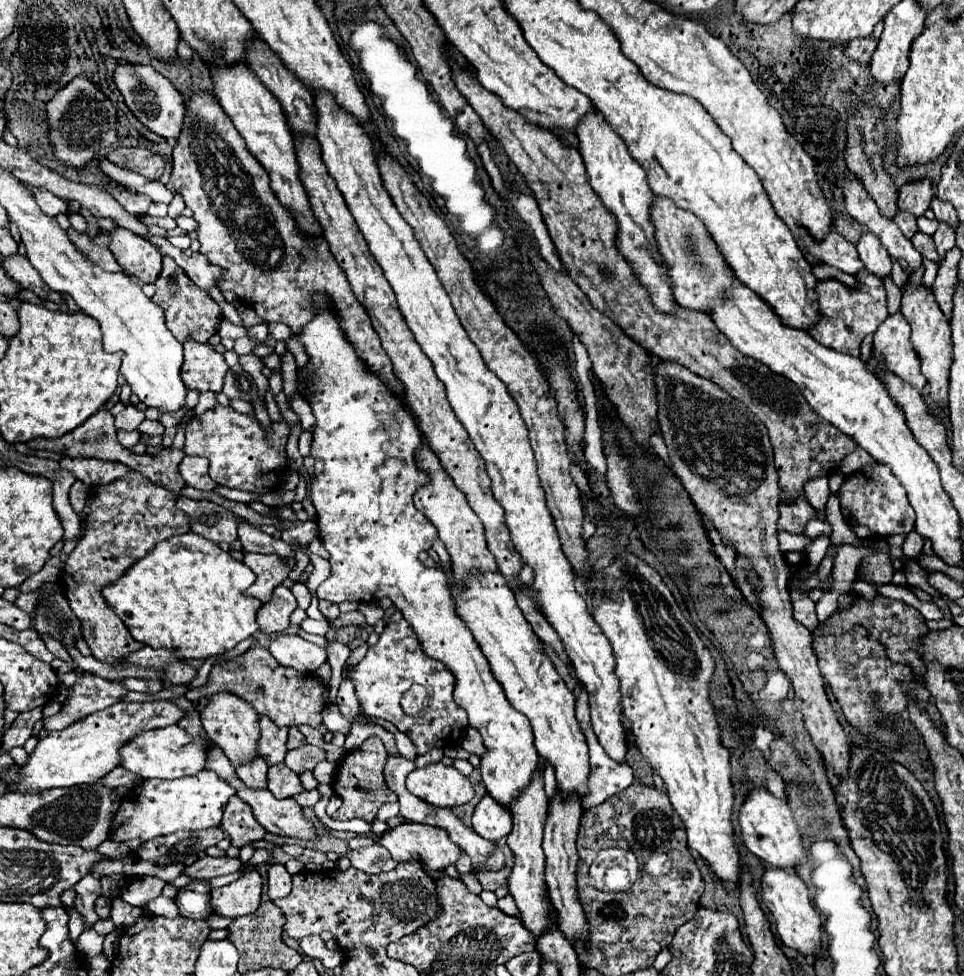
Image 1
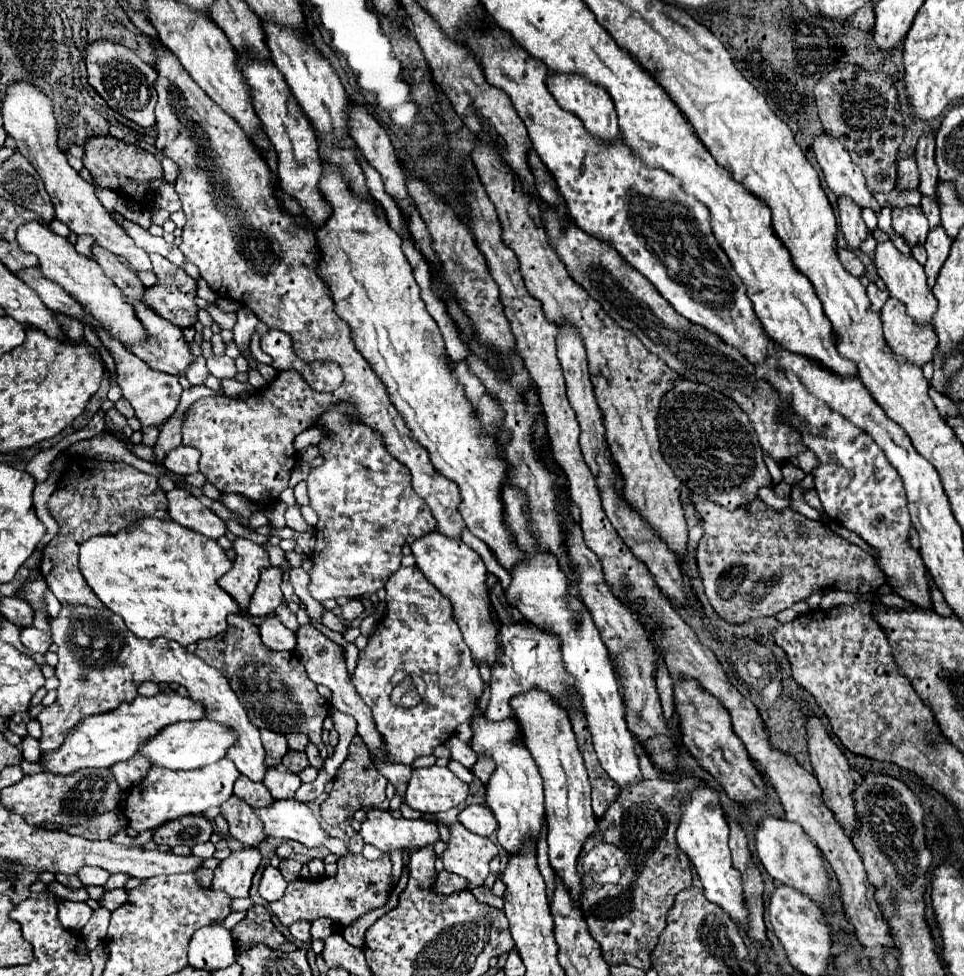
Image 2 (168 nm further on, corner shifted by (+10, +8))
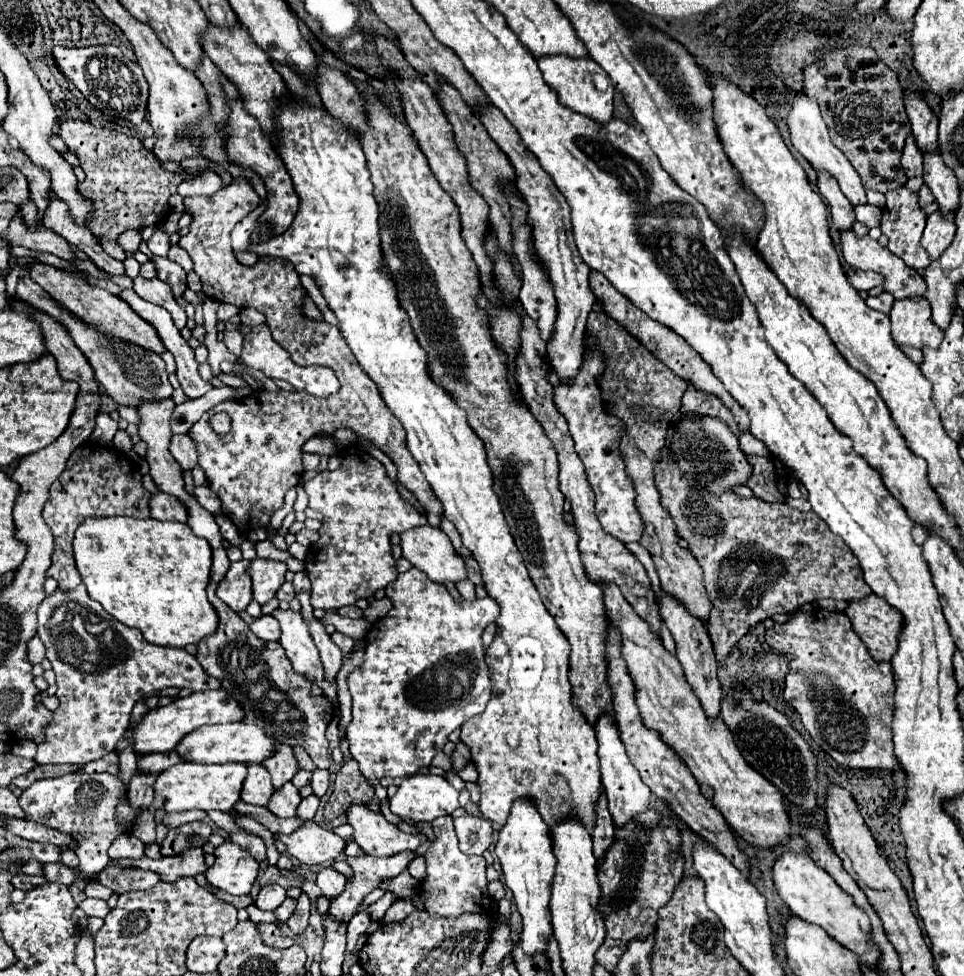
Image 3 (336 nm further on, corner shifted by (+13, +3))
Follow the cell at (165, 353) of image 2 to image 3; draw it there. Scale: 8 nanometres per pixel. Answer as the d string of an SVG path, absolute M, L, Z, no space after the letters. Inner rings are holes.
M30 262L28 266L30 266L30 278L36 284L40 284L56 302L60 302L66 310L70 310L78 318L82 318L82 320L98 326L108 336L114 334L120 340L130 340L130 342L134 342L134 344L138 344L142 348L154 350L158 354L166 350L164 344L162 344L162 340L158 340L158 334L154 332L154 328L150 328L150 324L146 324L146 320L142 320L132 308L128 308L128 304L122 298L118 298L118 296L114 296L114 294L110 294L110 292L106 292L102 288L96 288L96 286L88 284L80 276L74 276L74 274L64 272L64 270L52 268L48 264Z

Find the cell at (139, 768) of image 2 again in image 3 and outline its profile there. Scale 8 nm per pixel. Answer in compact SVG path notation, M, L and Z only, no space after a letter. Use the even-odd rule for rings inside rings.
M176 750L170 752L154 752L150 756L140 756L138 758L138 768L140 770L148 770L150 774L158 774L168 770L170 766L182 762L182 756Z

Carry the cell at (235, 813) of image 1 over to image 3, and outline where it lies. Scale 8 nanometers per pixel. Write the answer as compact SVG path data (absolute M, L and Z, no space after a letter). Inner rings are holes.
M236 832L236 834L230 834L230 840L236 842L240 848L248 850L256 862L266 860L266 846L264 846L262 838L254 836L254 834L246 834L246 832Z

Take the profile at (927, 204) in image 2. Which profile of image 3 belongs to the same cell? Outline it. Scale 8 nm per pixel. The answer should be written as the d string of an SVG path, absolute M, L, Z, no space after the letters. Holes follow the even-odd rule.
M924 184L922 188L920 188L920 208L926 212L926 214L932 214L932 212L936 212L938 210L938 202L936 202L936 198L932 196L932 192L930 192L930 188Z

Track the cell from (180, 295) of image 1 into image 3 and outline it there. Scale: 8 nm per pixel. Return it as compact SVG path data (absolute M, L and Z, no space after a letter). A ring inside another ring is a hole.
M154 258L156 270L158 270L158 278L166 284L172 286L174 296L182 296L182 292L186 290L186 272L180 264L172 262L170 258Z

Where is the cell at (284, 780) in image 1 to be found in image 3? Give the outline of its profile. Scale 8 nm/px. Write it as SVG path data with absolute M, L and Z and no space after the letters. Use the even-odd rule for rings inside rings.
M284 784L270 798L268 810L272 814L276 814L278 818L292 818L292 816L296 816L296 808L298 808L300 800L302 798L298 794L298 788L294 784Z

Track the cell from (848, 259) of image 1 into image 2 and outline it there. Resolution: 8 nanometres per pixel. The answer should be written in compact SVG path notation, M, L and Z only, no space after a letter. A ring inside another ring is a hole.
M837 249L837 255L839 255L841 265L843 265L853 277L865 275L865 267L863 267L863 263L857 259L857 255L855 255L853 251L849 251L849 249Z

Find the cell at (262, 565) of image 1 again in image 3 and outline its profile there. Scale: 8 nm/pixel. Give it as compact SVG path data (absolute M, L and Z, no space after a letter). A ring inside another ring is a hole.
M248 560L234 562L216 590L216 596L234 612L242 612L252 600L252 582L248 576L248 566Z

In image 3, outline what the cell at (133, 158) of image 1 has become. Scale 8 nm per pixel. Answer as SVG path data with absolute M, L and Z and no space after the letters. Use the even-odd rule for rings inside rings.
M62 118L58 122L58 136L64 140L68 150L78 156L80 166L86 174L86 180L78 182L78 192L94 206L88 222L90 232L100 240L102 250L116 260L124 260L126 256L126 252L118 246L118 236L122 232L162 224L170 212L168 198L176 194L178 184L208 170L208 166L180 166L178 172L168 172L162 168L162 162L158 162L154 152L146 150L138 138L128 138L124 136L124 132L110 128L96 128L94 124L82 120Z

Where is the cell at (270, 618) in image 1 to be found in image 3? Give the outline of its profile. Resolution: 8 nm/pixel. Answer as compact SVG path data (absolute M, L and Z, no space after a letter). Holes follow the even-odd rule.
M254 558L248 574L252 578L252 590L254 590L254 600L260 604L266 604L276 596L276 590L284 582L286 574L286 564L280 560L264 560L264 558Z

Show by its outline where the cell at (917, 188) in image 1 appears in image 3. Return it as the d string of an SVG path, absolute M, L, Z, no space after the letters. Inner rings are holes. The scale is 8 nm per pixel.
M912 134L906 138L906 146L902 152L902 168L906 170L908 178L922 176L922 152L916 146L916 140Z

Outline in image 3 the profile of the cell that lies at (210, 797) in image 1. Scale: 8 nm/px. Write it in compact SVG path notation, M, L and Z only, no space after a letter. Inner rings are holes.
M182 762L174 768L168 768L156 778L156 798L152 804L152 812L158 808L164 808L166 812L184 812L184 810L222 810L230 812L232 806L240 798L242 782L246 778L248 770L246 764L240 762L228 762L228 764L194 764L194 762Z

